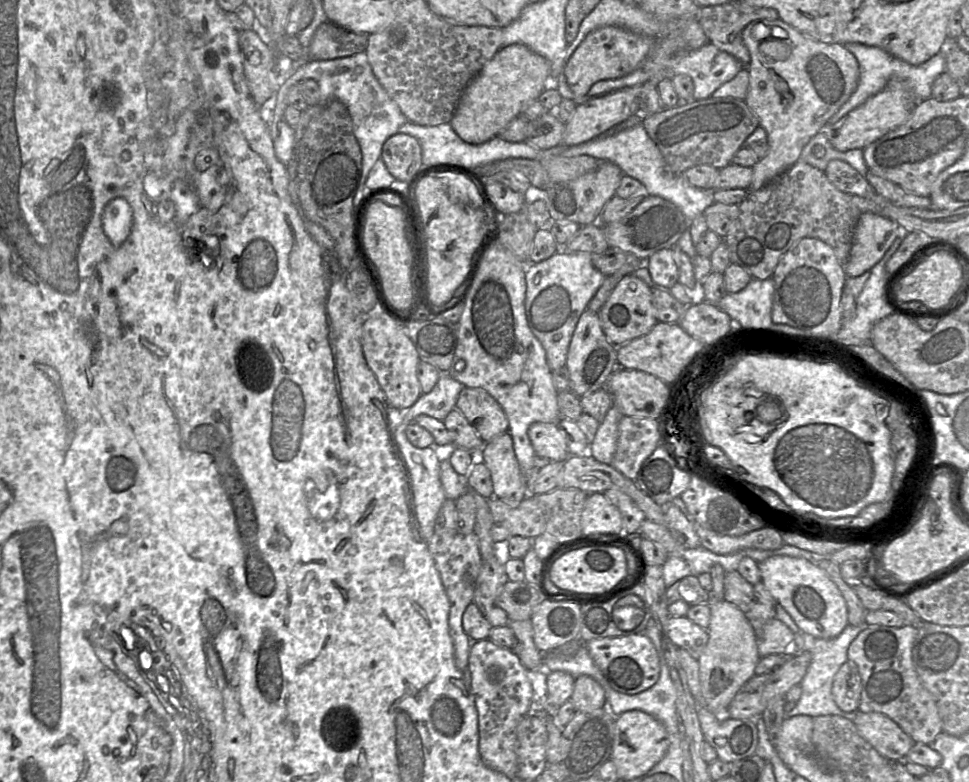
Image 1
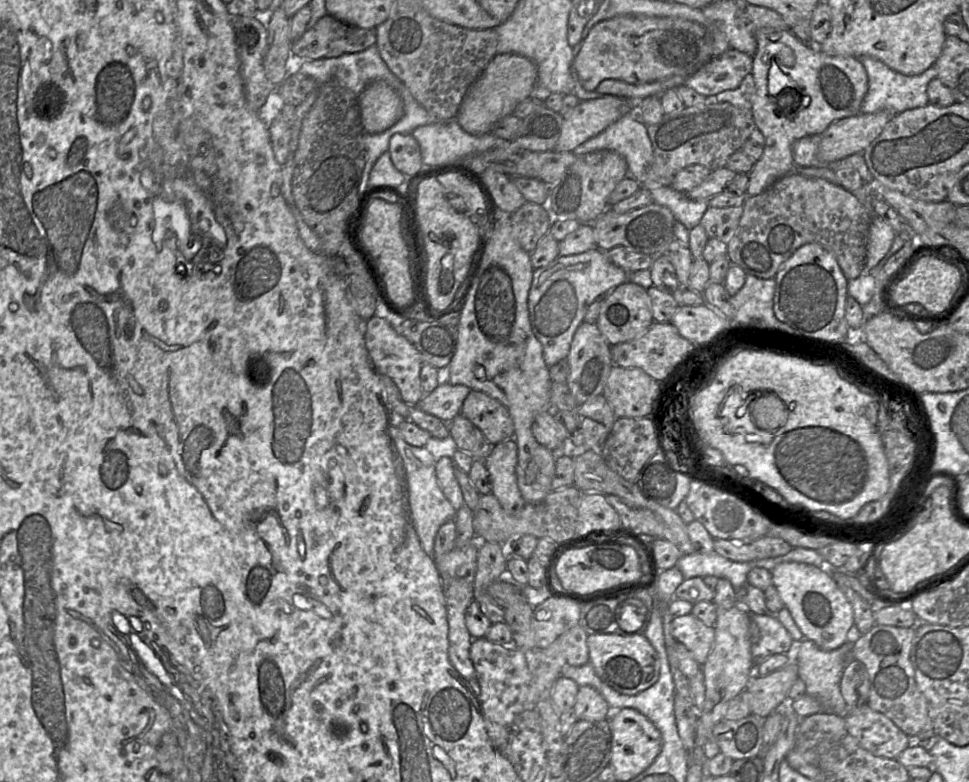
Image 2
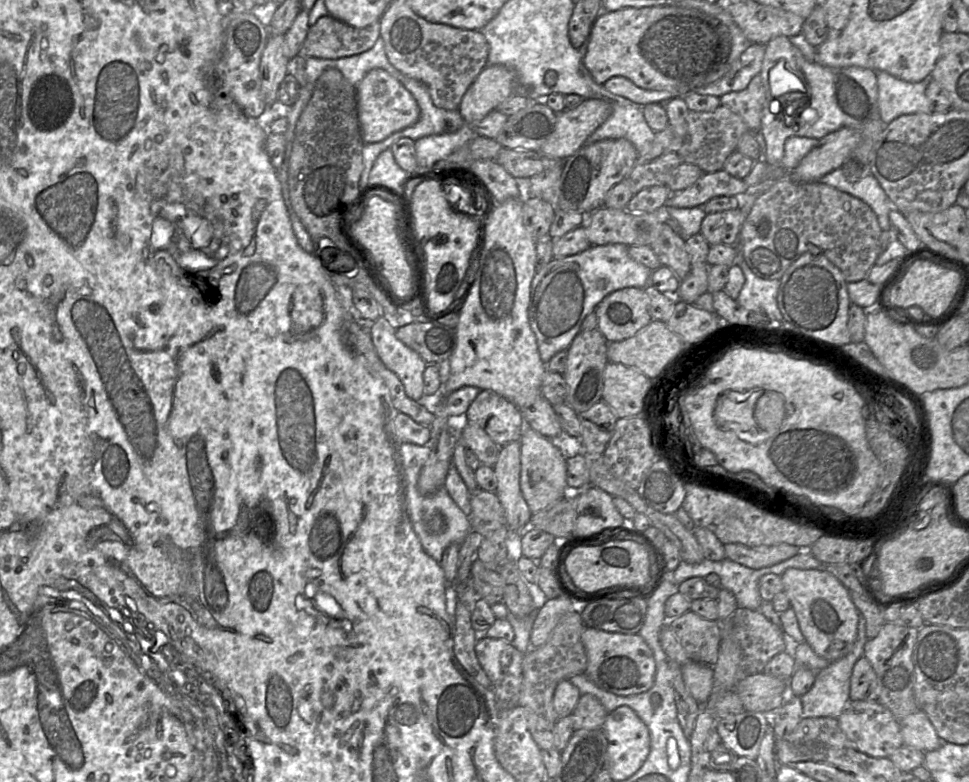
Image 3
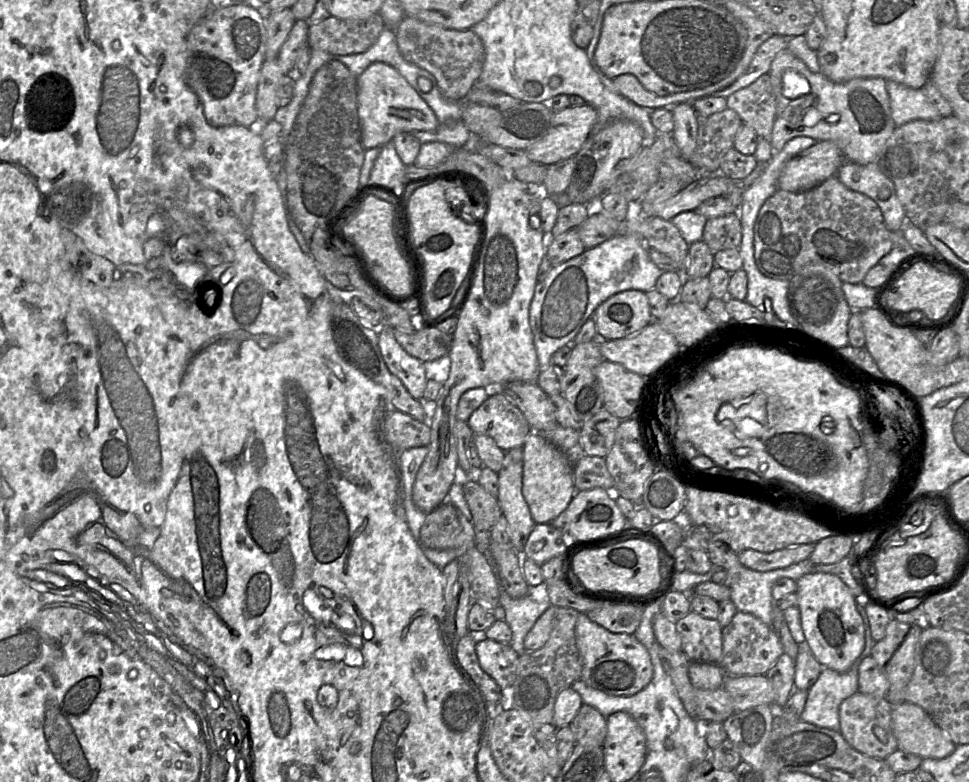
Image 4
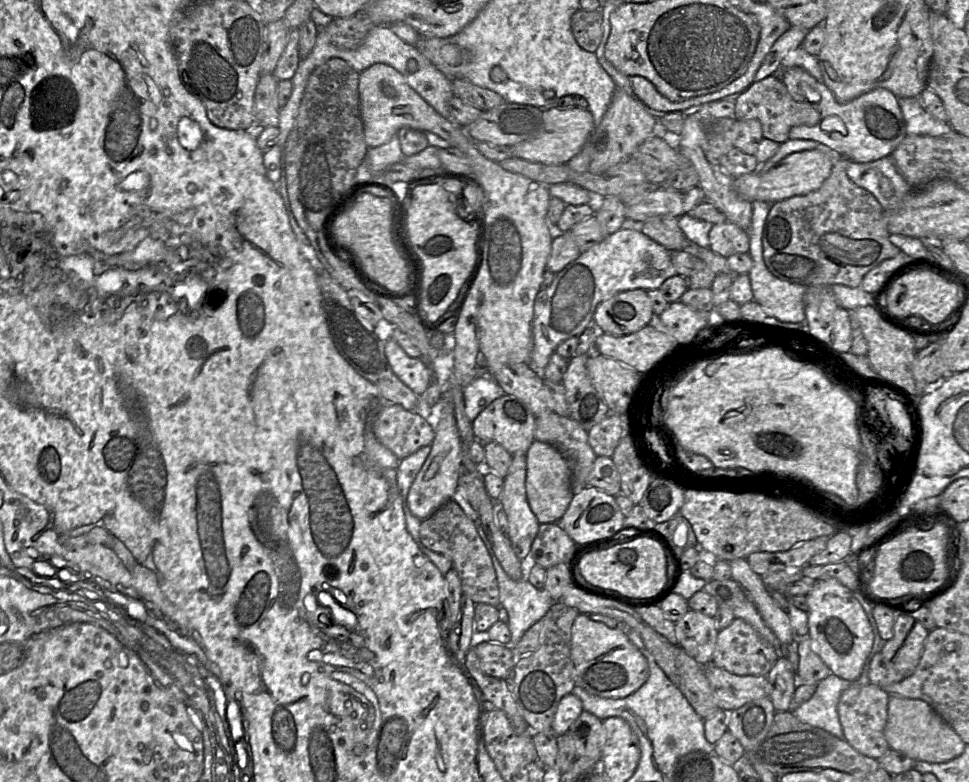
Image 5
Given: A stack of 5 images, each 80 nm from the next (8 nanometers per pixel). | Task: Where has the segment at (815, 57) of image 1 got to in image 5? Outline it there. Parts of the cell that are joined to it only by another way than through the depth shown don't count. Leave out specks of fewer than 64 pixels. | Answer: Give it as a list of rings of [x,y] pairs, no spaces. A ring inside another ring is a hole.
[[[800,67],[781,69],[779,78],[798,102],[817,103],[820,120],[813,126],[799,125],[789,132],[789,139],[815,140],[839,155],[857,163],[867,163],[890,156],[907,136],[906,121],[898,97],[884,88],[867,92],[847,103],[836,100],[831,90]]]

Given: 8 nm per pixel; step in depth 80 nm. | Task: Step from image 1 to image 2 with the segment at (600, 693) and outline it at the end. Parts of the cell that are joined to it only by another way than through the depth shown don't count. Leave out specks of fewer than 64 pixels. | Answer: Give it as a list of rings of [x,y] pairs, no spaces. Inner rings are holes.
[[[591,686],[579,687],[573,709],[578,720],[590,722],[609,720],[612,712],[604,697]]]

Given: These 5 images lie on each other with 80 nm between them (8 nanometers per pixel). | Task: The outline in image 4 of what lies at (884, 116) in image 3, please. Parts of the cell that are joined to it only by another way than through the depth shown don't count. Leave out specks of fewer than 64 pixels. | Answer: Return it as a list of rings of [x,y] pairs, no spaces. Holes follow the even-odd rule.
[[[887,81],[891,115],[899,127],[913,120],[936,121],[942,116],[929,102],[924,89],[913,89],[893,81]]]

